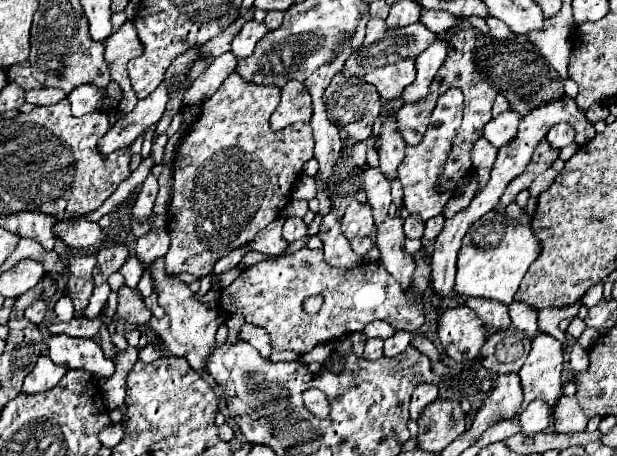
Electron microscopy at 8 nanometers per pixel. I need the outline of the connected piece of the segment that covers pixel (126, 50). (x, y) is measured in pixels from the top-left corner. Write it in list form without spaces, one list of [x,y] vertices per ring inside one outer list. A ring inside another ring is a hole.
[[[127,21],[119,31],[111,33],[105,43],[105,61],[111,69],[111,79],[117,81],[123,89],[123,99],[119,101],[119,107],[123,113],[131,111],[137,103],[137,95],[129,83],[127,75],[127,63],[135,57],[139,57],[143,51],[143,45],[135,33],[135,25]]]

